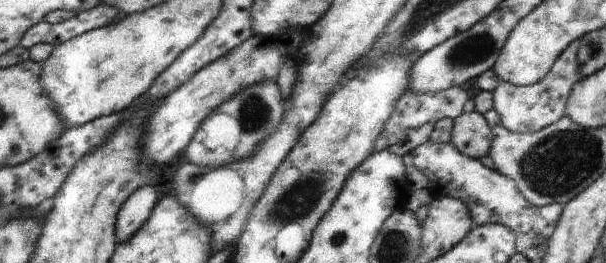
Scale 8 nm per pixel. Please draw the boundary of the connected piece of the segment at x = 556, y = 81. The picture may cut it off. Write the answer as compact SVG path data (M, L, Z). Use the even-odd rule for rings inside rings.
M581 39L573 41L557 57L557 61L547 75L529 86L515 86L508 82L499 81L497 87L492 92L493 109L499 115L501 125L511 133L535 133L559 121L561 117L566 116L566 105L573 85L577 81L584 79L579 70L577 61L578 48Z

